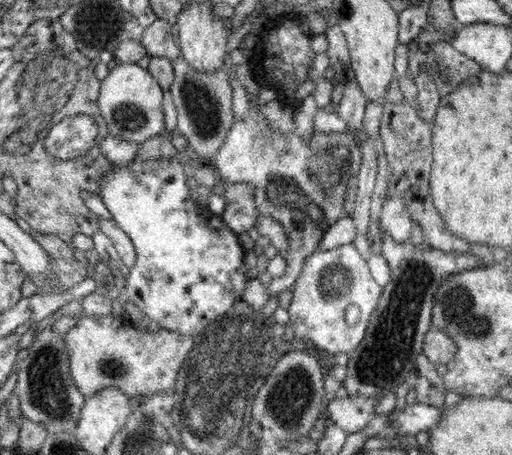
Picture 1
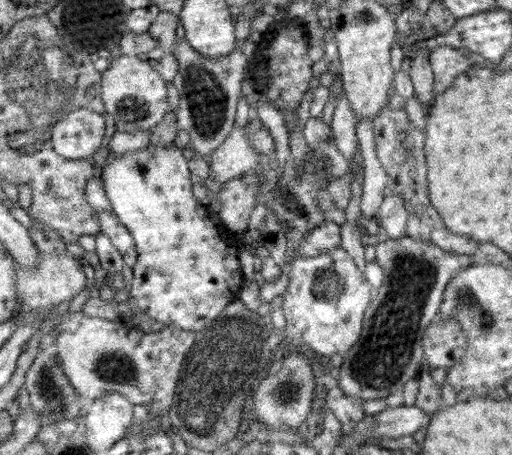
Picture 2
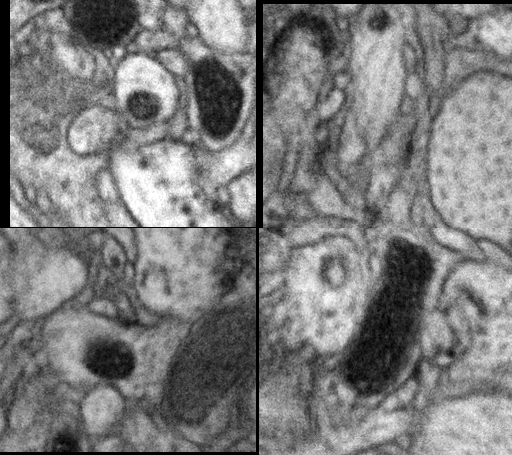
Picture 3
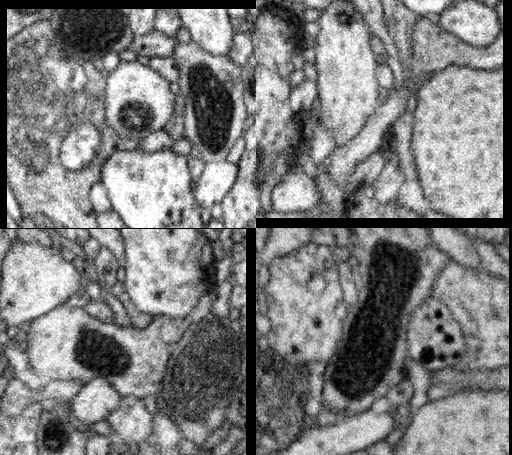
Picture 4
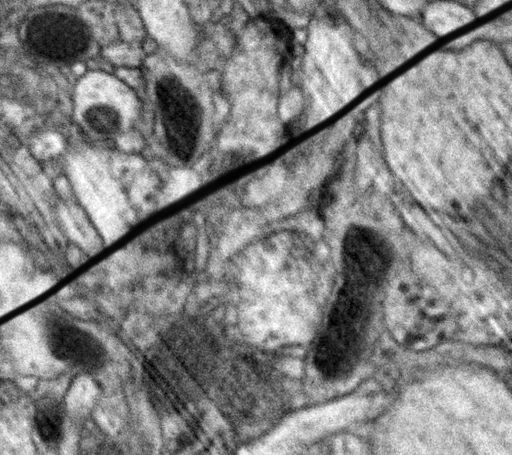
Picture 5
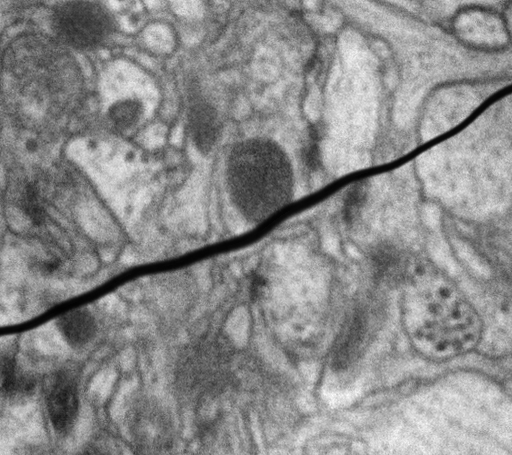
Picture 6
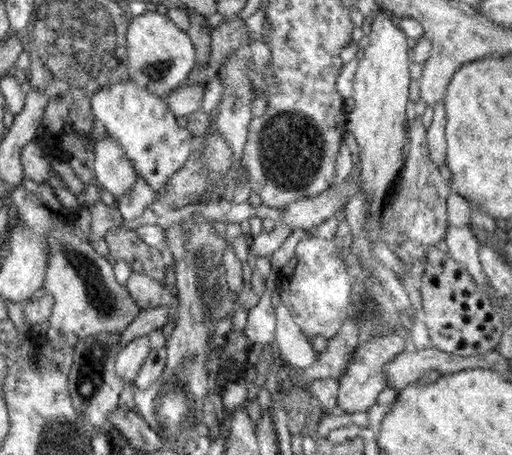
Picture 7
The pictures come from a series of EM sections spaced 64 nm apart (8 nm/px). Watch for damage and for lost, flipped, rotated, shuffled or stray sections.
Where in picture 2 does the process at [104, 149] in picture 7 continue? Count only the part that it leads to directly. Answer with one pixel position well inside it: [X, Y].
[119, 235]

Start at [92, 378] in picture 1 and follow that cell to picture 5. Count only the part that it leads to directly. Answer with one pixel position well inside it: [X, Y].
[39, 339]

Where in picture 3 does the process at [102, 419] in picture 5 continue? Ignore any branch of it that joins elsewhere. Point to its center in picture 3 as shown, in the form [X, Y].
[140, 430]

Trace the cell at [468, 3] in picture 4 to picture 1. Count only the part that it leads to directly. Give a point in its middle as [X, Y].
[492, 46]

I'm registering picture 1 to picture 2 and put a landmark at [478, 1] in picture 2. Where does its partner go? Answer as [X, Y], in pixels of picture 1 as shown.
[476, 9]

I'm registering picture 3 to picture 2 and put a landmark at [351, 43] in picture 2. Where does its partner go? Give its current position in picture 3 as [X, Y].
[368, 45]

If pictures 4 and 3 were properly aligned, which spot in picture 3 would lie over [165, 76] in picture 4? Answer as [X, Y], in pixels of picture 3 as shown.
[170, 68]

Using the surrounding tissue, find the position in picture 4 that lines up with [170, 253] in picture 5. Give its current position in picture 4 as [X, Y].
[195, 267]

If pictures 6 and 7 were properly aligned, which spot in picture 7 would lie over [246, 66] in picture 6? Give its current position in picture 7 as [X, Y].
[284, 43]

